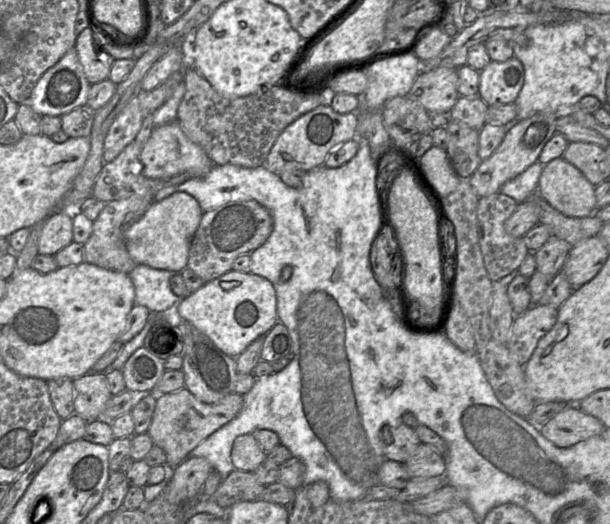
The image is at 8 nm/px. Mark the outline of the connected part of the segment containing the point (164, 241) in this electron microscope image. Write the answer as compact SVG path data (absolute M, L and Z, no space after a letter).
M175 192L161 201L153 201L144 215L124 234L126 249L130 257L137 265L180 273L187 267L190 244L203 213L198 201L186 192Z

